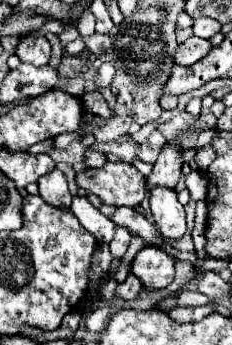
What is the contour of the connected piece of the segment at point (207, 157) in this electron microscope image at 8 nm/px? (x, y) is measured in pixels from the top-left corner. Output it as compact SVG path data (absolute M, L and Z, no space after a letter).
M205 145L203 149L199 149L199 153L195 155L195 163L199 165L199 171L207 171L207 167L215 161L215 151L211 145Z

